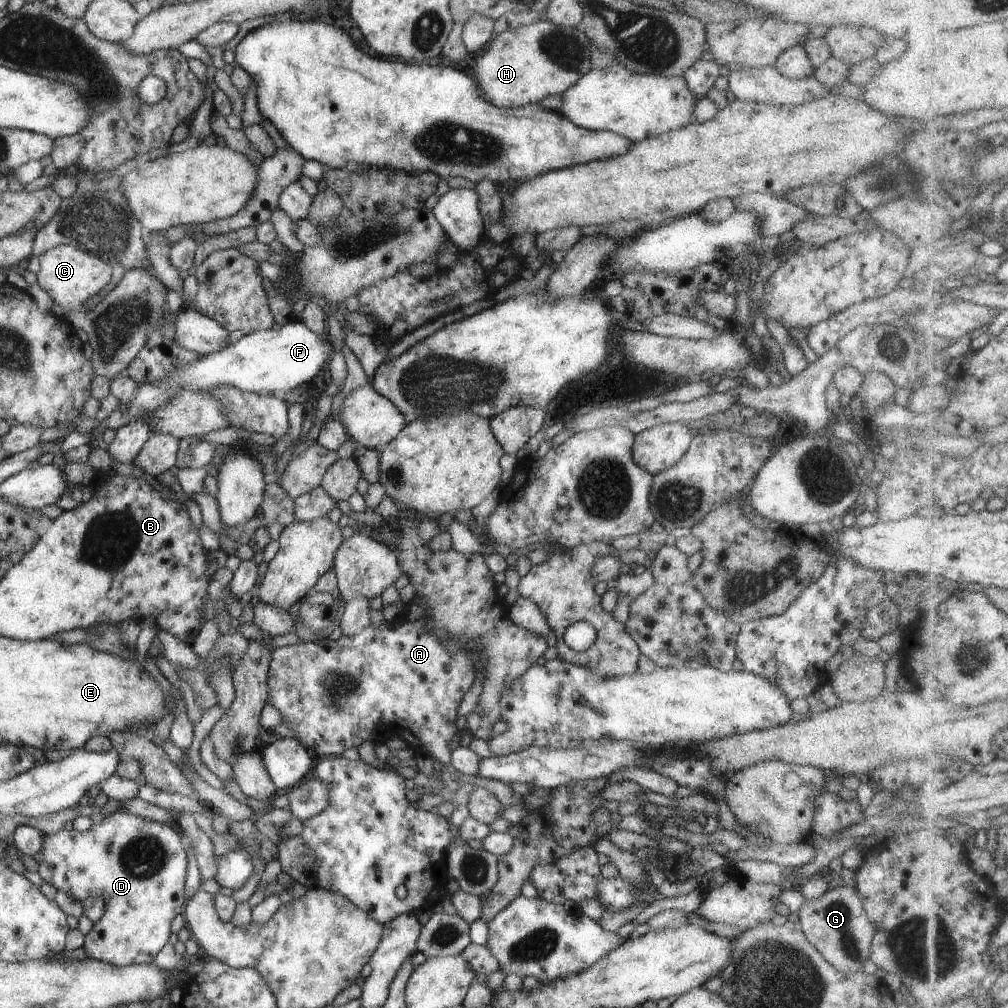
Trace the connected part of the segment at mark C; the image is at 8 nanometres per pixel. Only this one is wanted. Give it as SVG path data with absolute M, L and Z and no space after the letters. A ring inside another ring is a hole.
M58 244L49 248L38 256L38 263L36 284L49 294L49 298L61 308L62 312L75 312L81 308L83 302L93 294L98 294L111 278L112 264L106 264L74 244Z

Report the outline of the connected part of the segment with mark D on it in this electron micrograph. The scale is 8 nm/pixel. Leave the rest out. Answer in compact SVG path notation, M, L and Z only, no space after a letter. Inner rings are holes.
M117 809L107 814L99 824L89 830L60 829L53 835L42 835L41 862L37 874L43 882L65 893L72 900L87 897L103 898L105 912L93 922L93 928L84 936L81 946L90 959L127 966L151 962L169 938L171 920L182 914L186 903L183 882L186 874L186 843L182 835L171 826Z

